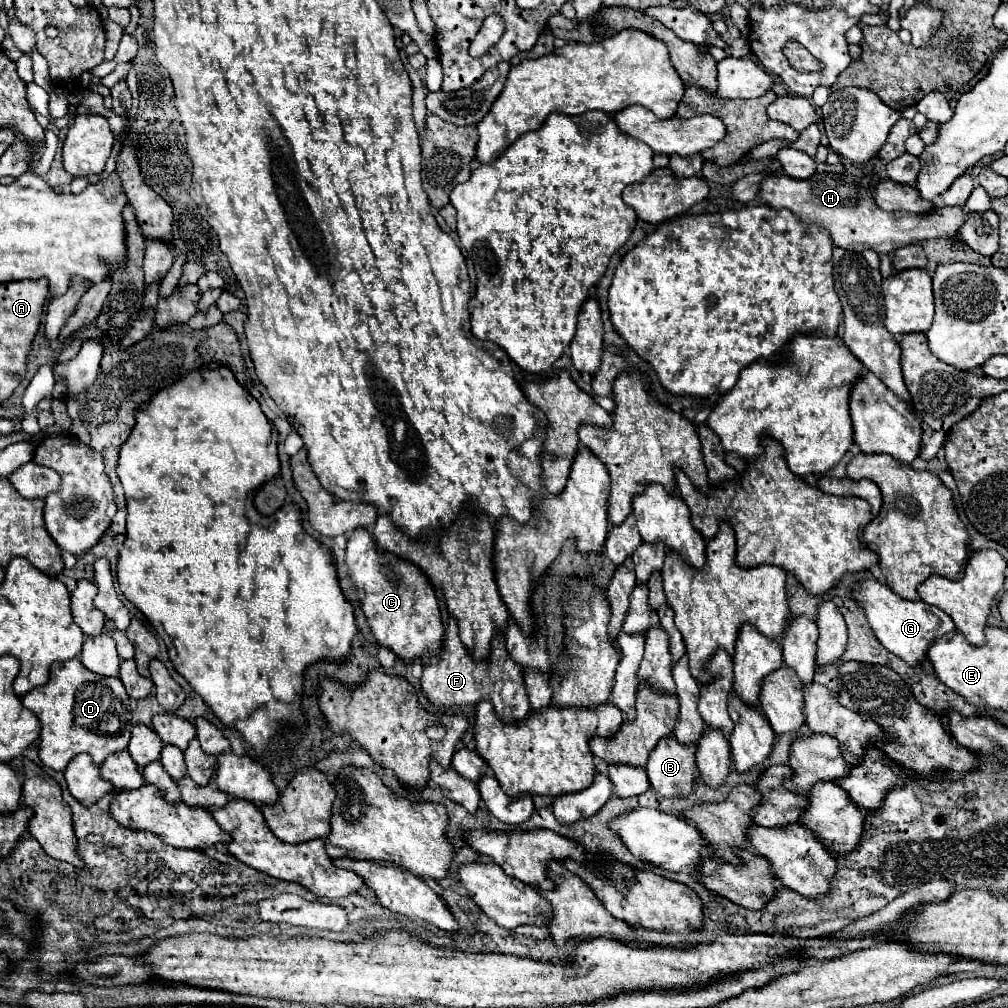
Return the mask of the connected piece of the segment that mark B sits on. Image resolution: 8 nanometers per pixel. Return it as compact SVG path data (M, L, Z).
M674 736L660 740L648 758L648 780L662 798L686 798L692 794L698 768L696 746L682 746Z

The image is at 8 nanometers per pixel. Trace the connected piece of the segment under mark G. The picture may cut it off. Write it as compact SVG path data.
M866 580L854 586L854 598L864 608L866 618L880 644L900 656L908 666L920 666L926 660L926 652L936 642L936 638L956 630L954 622L940 608L924 604L922 600L908 602L896 596L886 584L880 584L878 580Z

